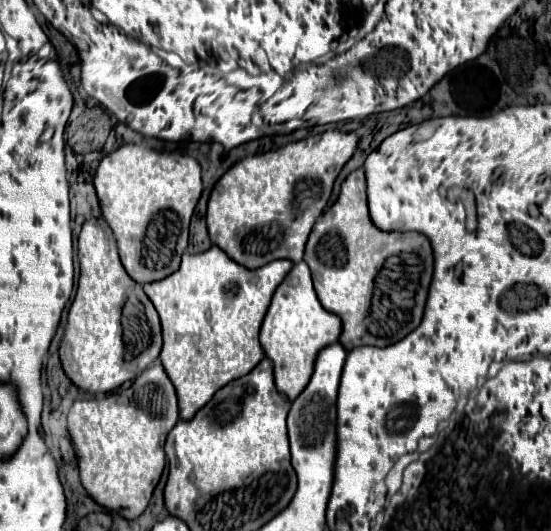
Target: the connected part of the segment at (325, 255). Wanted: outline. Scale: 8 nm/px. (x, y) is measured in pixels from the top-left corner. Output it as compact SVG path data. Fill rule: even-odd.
M363 169L353 171L345 179L345 183L341 185L339 199L313 225L313 231L305 245L303 261L311 269L313 285L321 305L341 319L343 327L341 327L339 343L347 351L359 345L389 347L401 341L403 337L407 337L421 323L427 291L433 275L431 243L421 233L385 233L371 223L367 211ZM403 251L415 253L421 259L421 271L417 273L417 279L411 285L411 297L407 297L409 301L405 305L405 315L371 317L371 295L373 295L375 275L379 273L387 257L399 255Z

